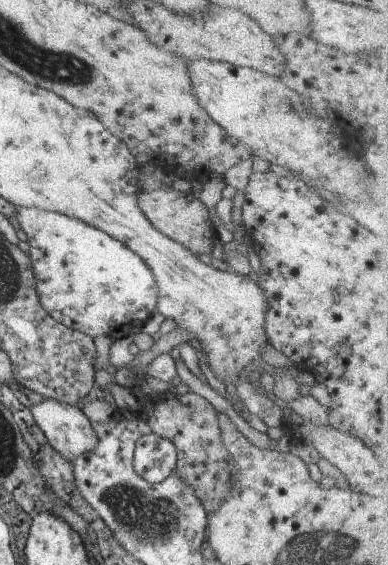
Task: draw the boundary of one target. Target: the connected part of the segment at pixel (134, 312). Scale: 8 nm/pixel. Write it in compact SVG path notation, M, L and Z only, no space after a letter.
M17 207L16 220L26 233L30 245L28 254L32 271L38 280L35 290L39 305L53 320L93 339L98 336L120 339L140 332L144 324L155 316L159 290L153 273L140 256L131 252L124 244L82 220L57 212Z

